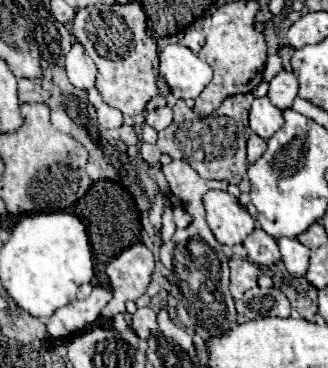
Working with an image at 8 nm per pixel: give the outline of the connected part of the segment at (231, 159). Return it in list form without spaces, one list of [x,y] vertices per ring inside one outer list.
[[[251,94],[229,96],[217,108],[217,112],[199,118],[191,108],[185,106],[183,100],[177,100],[177,104],[173,106],[173,124],[159,132],[157,146],[163,154],[169,154],[175,160],[189,160],[189,166],[205,180],[225,180],[229,184],[239,184],[247,172],[245,144],[251,136],[251,128],[247,124],[251,102]]]

